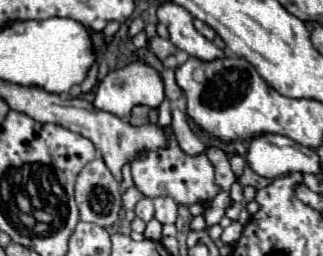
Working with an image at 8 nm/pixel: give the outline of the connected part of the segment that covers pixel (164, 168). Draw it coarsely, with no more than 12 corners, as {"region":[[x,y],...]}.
{"region":[[168,146],[130,162],[148,198],[208,204],[218,192],[208,156]]}

